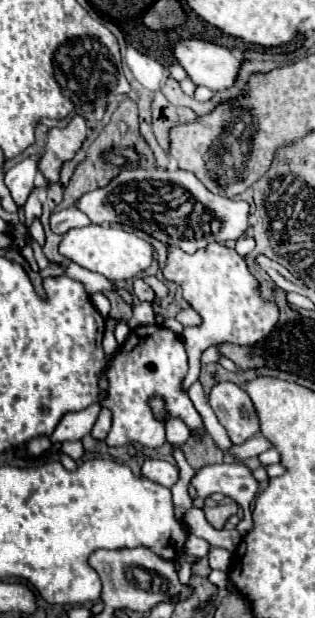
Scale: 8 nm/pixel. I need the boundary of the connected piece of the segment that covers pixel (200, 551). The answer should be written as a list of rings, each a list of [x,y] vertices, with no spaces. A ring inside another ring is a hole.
[[[191,533],[187,537],[185,543],[185,552],[195,557],[201,558],[208,554],[210,551],[211,546],[208,542],[199,538]]]

